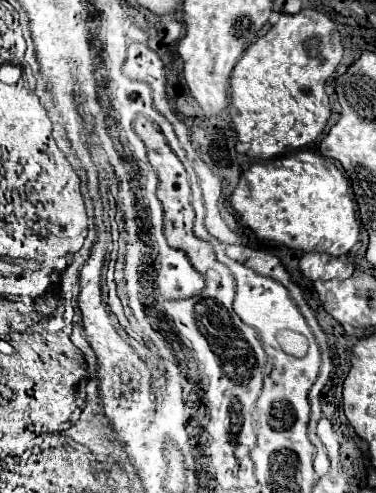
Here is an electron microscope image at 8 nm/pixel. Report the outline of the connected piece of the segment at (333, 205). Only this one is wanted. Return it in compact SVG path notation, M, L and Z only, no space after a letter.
M295 151L271 161L253 163L243 171L239 185L231 195L231 207L241 215L245 225L267 241L277 241L299 251L319 251L329 255L345 255L359 241L359 223L355 219L355 205L347 177L337 161L315 155L311 151Z

